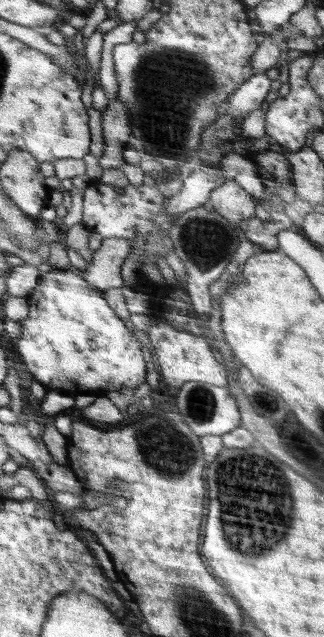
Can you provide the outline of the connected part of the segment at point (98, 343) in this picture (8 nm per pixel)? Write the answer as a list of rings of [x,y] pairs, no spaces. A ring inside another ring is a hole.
[[[54,269],[41,277],[38,287],[29,298],[31,316],[20,322],[22,334],[18,339],[18,352],[23,358],[23,365],[36,381],[65,388],[69,380],[77,386],[83,386],[83,394],[94,392],[100,396],[107,396],[109,392],[122,388],[137,390],[147,384],[149,364],[143,354],[141,341],[127,328],[126,320],[109,305],[106,292],[85,280],[82,274]]]

